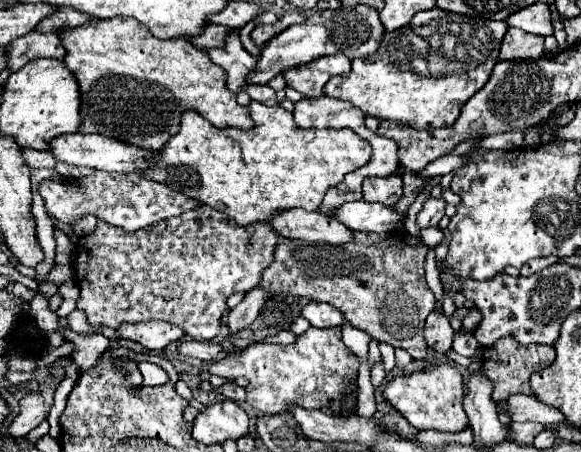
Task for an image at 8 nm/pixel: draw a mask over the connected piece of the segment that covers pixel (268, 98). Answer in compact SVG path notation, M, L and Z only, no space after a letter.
M248 85L248 87L246 87L246 93L248 93L254 101L260 101L260 103L264 103L264 105L270 105L270 107L278 105L278 101L276 101L276 91L270 89L268 85Z

